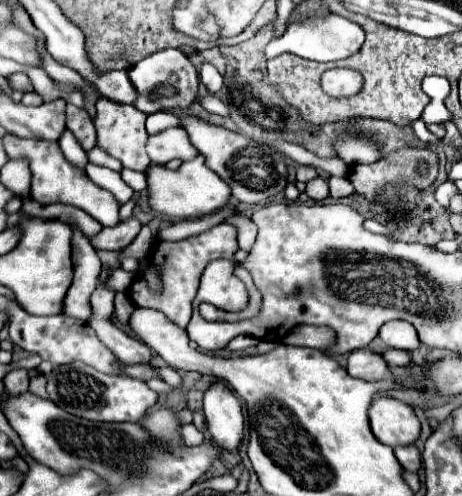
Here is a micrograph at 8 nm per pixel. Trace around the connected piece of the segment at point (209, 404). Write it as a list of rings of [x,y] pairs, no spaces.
[[[212,383],[204,393],[204,417],[208,433],[224,451],[238,451],[244,441],[242,403],[222,383]]]

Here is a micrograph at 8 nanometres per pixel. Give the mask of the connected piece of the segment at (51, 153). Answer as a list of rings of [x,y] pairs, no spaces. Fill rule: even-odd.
[[[6,135],[2,141],[4,141],[4,149],[10,159],[28,157],[30,169],[32,169],[32,189],[30,189],[32,199],[36,199],[42,205],[48,205],[48,203],[74,205],[74,207],[82,209],[84,213],[88,213],[90,217],[94,217],[102,227],[114,227],[120,223],[118,199],[110,191],[94,185],[84,171],[70,165],[64,159],[58,143],[44,141],[44,139],[20,139],[16,135]]]

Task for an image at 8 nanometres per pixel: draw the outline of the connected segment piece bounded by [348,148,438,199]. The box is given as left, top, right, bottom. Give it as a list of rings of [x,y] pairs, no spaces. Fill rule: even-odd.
[[[403,148],[396,153],[390,153],[386,159],[374,165],[354,165],[352,175],[348,179],[352,181],[356,193],[372,199],[374,193],[390,181],[408,181],[414,183],[418,189],[428,187],[435,181],[438,175],[438,157],[429,148]],[[426,161],[428,163],[428,177],[420,177],[418,173],[418,163]]]

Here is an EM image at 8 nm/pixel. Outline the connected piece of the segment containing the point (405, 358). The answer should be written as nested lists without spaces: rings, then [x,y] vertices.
[[[390,349],[382,354],[383,358],[390,363],[402,367],[412,367],[412,361],[409,354],[404,350]]]

